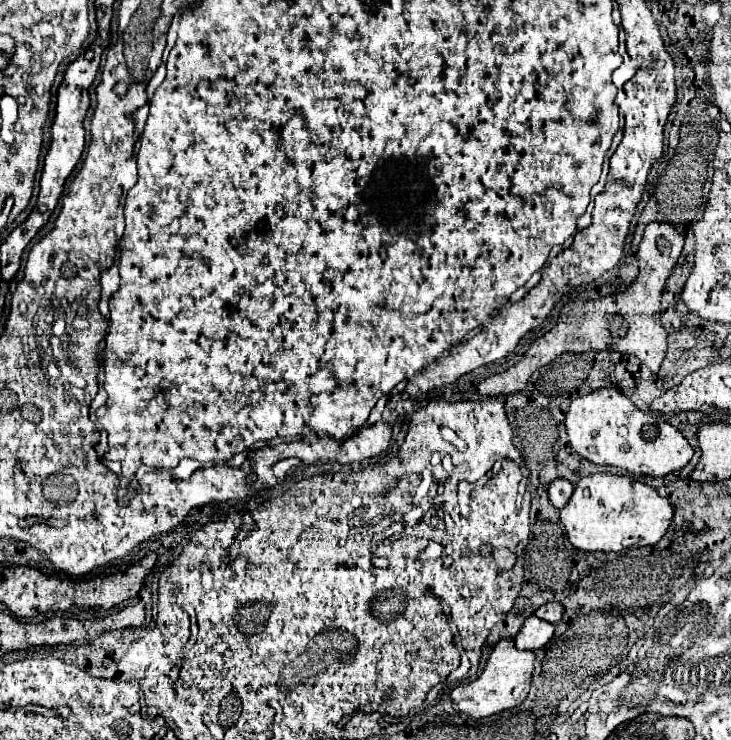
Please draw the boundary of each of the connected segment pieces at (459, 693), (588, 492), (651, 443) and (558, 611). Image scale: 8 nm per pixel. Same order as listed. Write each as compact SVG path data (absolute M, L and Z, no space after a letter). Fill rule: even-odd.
M500 640L492 648L490 658L488 658L482 674L474 682L464 684L464 686L456 686L450 692L452 702L456 702L460 706L460 712L464 712L464 714L468 714L470 718L476 718L476 720L520 706L530 692L534 658L536 658L536 654L532 650L518 650L512 640Z
M592 474L582 478L570 502L560 510L560 520L570 542L584 552L622 552L626 540L634 540L630 548L654 546L672 524L674 508L668 498L660 496L652 486L616 474Z
M602 388L576 398L566 414L566 430L572 450L582 458L594 464L618 466L632 474L666 476L680 472L694 456L692 446L674 426L638 410L616 388Z
M548 602L542 608L536 610L536 616L542 620L548 620L552 624L560 624L562 622L562 614L564 614L564 606L560 602Z

